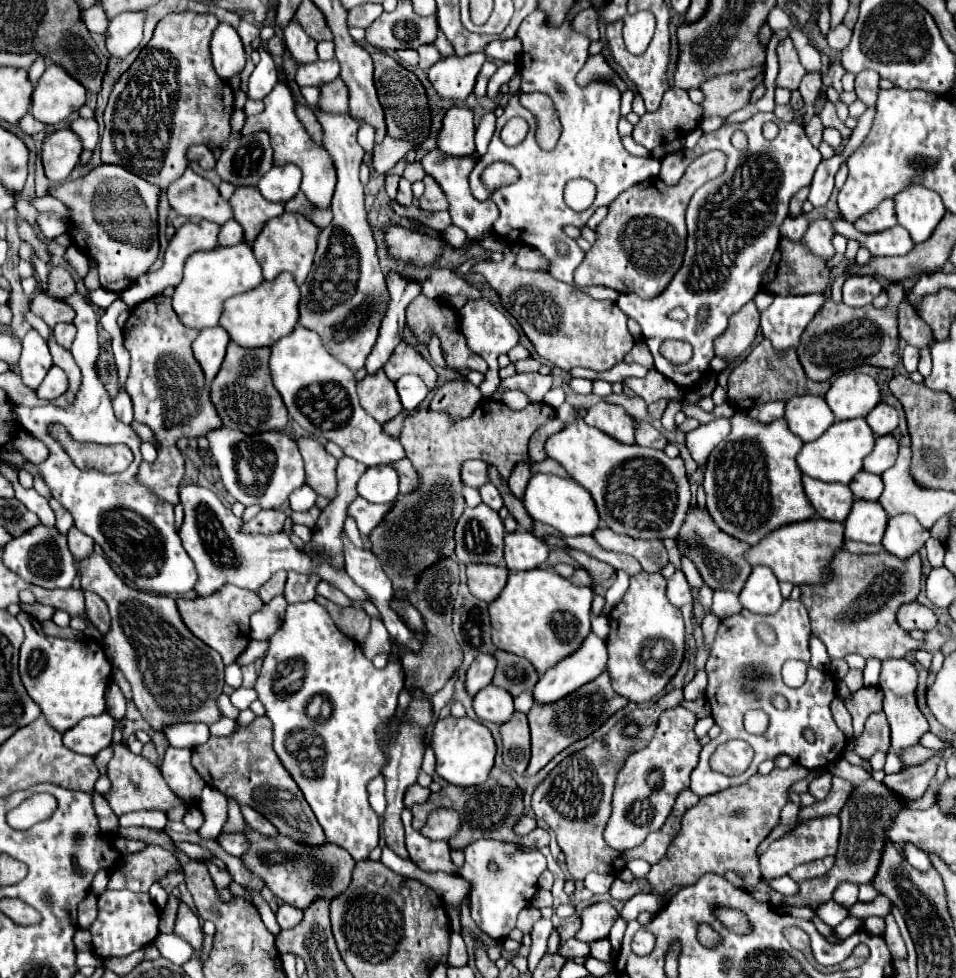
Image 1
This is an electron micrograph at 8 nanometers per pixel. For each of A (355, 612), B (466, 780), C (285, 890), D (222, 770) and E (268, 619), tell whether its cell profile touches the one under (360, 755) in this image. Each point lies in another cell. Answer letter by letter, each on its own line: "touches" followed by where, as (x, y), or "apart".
A: touches (335, 623)
B: apart
C: touches (344, 849)
D: touches (294, 780)
E: touches (281, 621)

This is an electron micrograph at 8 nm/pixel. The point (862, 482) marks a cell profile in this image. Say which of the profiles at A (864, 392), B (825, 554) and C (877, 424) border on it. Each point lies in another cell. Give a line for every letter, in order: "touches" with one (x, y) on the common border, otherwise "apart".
A: apart
B: apart
C: apart

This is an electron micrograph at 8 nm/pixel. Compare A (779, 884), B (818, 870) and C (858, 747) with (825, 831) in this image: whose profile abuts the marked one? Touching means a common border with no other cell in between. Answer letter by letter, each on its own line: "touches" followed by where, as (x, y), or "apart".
A: touches (774, 877)
B: touches (811, 860)
C: apart

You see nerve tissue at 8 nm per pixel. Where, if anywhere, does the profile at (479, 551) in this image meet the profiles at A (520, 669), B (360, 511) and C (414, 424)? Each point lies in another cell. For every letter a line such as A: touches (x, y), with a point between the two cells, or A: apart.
A: apart
B: apart
C: touches (454, 532)

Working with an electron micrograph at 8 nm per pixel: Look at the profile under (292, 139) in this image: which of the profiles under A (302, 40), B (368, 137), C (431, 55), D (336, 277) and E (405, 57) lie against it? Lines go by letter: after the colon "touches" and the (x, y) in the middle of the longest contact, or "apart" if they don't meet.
A: apart
B: apart
C: apart
D: touches (335, 173)
E: apart

